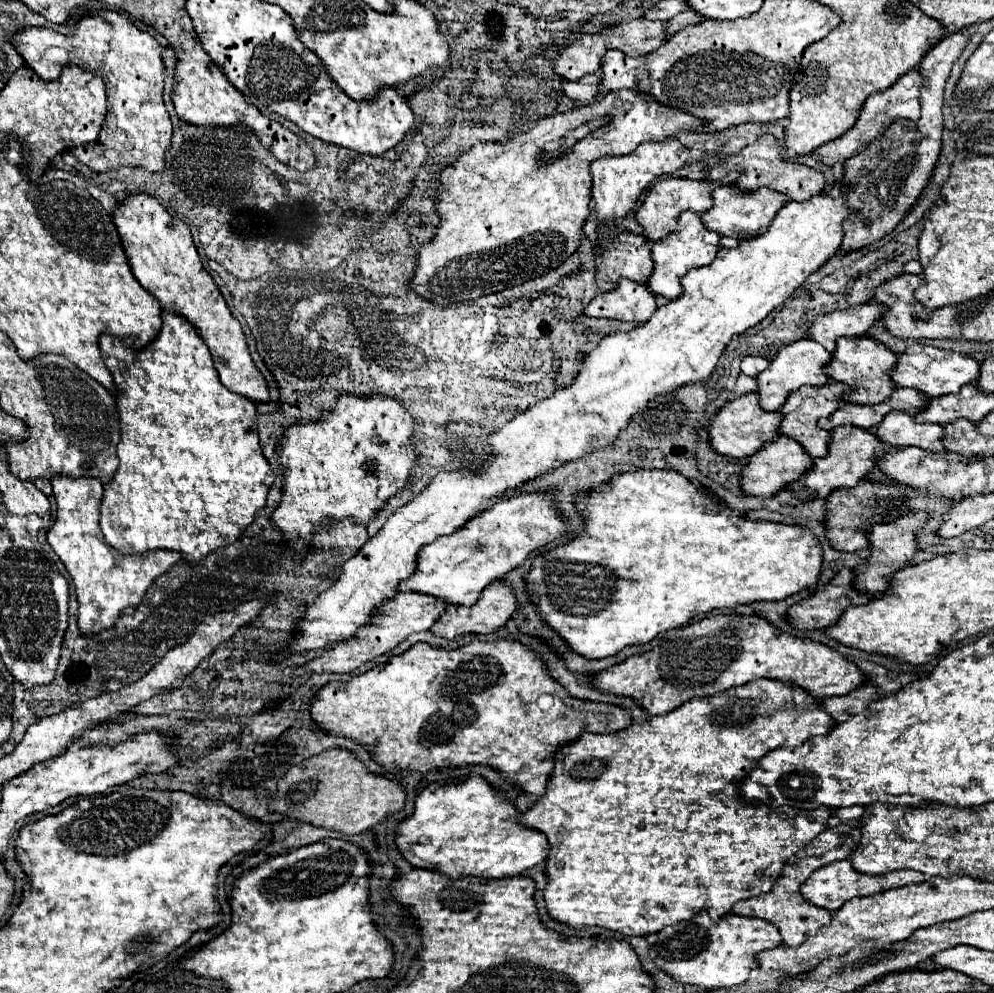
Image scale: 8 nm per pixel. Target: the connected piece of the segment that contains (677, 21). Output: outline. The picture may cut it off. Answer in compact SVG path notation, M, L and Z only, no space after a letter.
M688 9L688 11L684 11L684 13L678 13L674 19L670 19L670 33L668 35L674 35L676 31L680 31L680 29L684 29L684 27L690 27L690 25L696 25L696 23L702 23L702 21L706 21L708 17L704 17L702 13L698 13L698 11L694 11L694 9Z

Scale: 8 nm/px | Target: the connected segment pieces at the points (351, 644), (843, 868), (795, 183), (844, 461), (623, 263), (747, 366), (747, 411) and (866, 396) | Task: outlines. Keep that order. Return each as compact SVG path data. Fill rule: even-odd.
M406 591L406 593L398 593L392 601L388 601L380 615L372 619L370 625L362 627L352 639L346 639L342 643L336 643L334 647L326 649L320 657L308 661L304 667L300 667L294 675L304 675L304 673L322 673L322 671L332 671L332 673L350 673L356 667L364 665L366 661L372 661L388 651L392 651L394 647L398 647L408 635L418 633L418 631L428 631L436 621L438 615L442 615L442 611L446 609L446 601L432 597L432 595L424 595L424 593L416 593L416 591Z
M836 861L832 865L826 865L822 869L816 869L806 883L800 887L802 895L806 901L810 901L812 905L824 907L828 911L838 911L838 907L842 907L842 903L854 899L854 897L870 897L888 889L896 889L896 887L904 887L910 883L922 883L926 877L918 871L910 871L910 869L902 869L902 871L890 871L886 875L866 875L866 873L858 873L852 863L846 861Z
M762 135L756 143L748 145L738 155L734 155L730 163L734 163L734 169L740 171L740 179L736 181L736 185L742 187L744 191L756 191L758 187L770 187L774 191L788 195L790 201L808 201L826 187L826 177L820 171L808 165L796 163L796 161L784 159L780 141L774 135Z
M836 427L832 431L832 443L828 447L828 455L822 459L814 459L814 467L802 479L794 481L790 489L802 497L828 497L830 491L838 487L854 487L876 467L876 449L884 449L884 441L878 439L872 431L862 431L862 427Z
M620 233L612 247L604 247L598 253L598 287L600 291L616 289L620 277L646 285L650 271L654 271L654 261L650 257L650 241L644 235Z
M744 357L740 369L742 369L742 373L746 373L746 375L750 375L750 377L756 377L756 375L762 373L768 365L770 365L770 359L766 359L766 357Z
M746 393L730 403L726 403L718 415L710 423L710 443L716 453L728 455L728 457L750 457L758 453L766 443L774 441L780 435L780 425L782 425L782 413L780 411L764 411L758 403L756 393Z
M842 337L836 341L836 351L826 371L830 373L832 379L852 387L852 393L844 397L848 403L874 405L886 401L896 389L896 383L890 379L890 369L896 367L896 363L898 353L890 351L890 347L888 349L882 347L882 343L876 343L876 339L872 337Z

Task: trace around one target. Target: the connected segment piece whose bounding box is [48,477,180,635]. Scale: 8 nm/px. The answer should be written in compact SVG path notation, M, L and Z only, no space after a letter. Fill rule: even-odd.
M54 477L52 489L58 505L58 515L48 531L48 543L64 563L76 587L80 605L78 627L82 635L98 635L98 631L114 627L118 615L122 615L126 607L136 607L138 603L142 603L142 595L146 595L154 579L158 579L162 571L174 565L180 559L180 555L170 551L148 551L142 555L124 557L112 547L108 547L98 523L104 491L98 479Z

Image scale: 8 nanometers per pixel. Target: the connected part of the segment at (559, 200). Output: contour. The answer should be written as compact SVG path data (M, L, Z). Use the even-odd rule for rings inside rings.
M620 89L602 95L592 105L546 117L526 133L504 143L476 143L440 175L440 225L436 237L418 251L414 291L436 303L462 299L470 303L482 295L468 295L466 289L478 281L486 291L490 281L502 277L508 263L536 257L536 261L542 261L542 271L562 265L578 249L584 235L582 227L590 217L590 163L606 155L630 153L644 141L674 139L678 131L694 133L696 125L704 127L706 121L682 109L656 103L650 95ZM604 115L610 117L608 123L576 141L562 157L548 159L542 155L546 143L564 139L568 131Z

